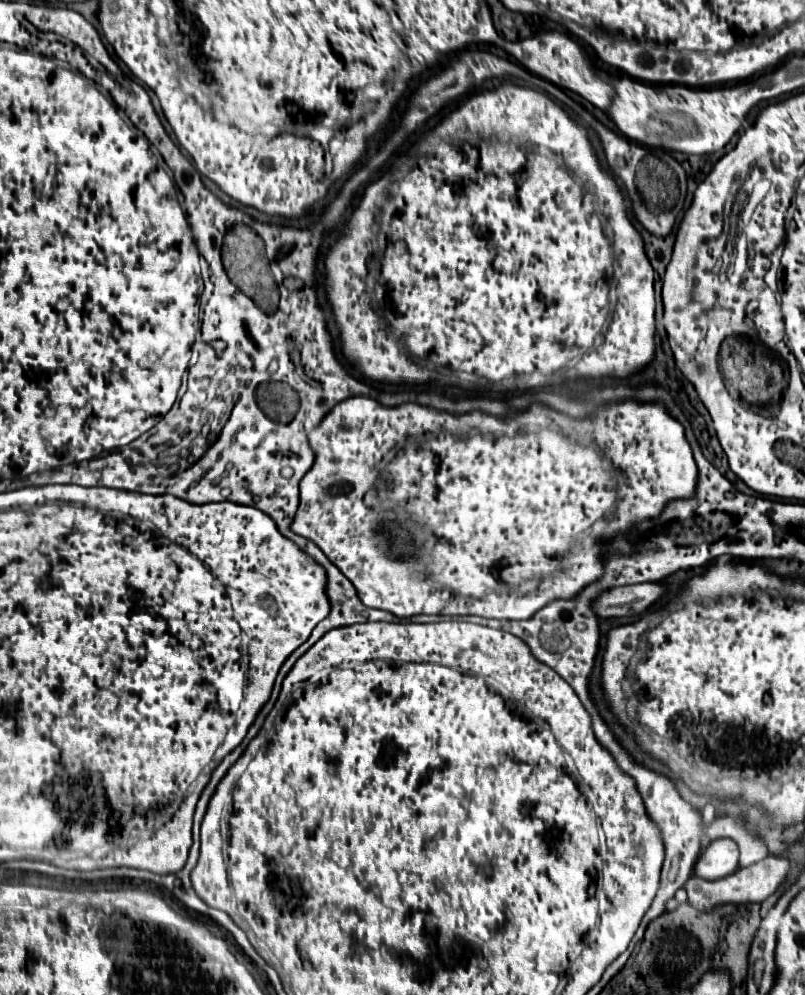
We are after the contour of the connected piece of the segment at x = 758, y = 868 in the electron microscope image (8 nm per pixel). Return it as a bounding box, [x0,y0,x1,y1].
[685,856,789,912]

